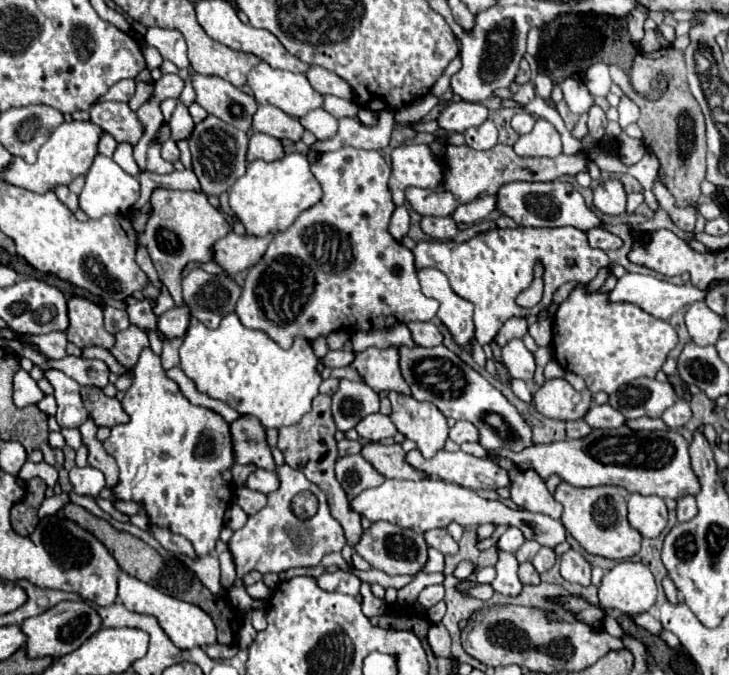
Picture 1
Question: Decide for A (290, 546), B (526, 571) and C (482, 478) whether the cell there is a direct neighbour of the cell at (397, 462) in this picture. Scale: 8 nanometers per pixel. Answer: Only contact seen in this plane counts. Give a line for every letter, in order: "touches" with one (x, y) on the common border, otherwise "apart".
A: apart
B: apart
C: touches (413, 467)

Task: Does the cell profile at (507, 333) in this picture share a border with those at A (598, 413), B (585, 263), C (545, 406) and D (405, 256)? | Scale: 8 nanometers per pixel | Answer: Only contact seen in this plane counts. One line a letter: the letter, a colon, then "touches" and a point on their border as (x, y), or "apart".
A: apart
B: touches (504, 322)
C: apart
D: apart

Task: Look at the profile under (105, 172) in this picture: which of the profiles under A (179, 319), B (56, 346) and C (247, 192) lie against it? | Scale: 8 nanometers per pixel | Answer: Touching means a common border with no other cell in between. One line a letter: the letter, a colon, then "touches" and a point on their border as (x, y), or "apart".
A: apart
B: apart
C: apart

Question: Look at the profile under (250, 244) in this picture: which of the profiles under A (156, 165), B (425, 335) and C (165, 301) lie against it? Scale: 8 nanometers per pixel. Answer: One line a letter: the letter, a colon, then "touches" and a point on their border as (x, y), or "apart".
A: apart
B: apart
C: apart

